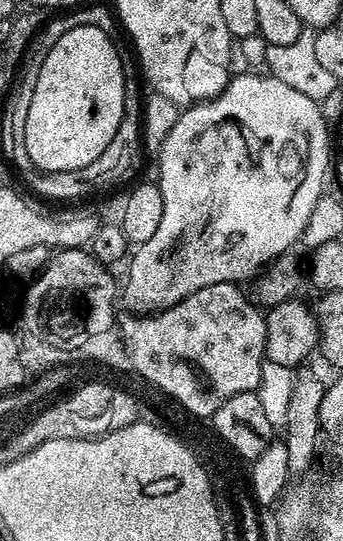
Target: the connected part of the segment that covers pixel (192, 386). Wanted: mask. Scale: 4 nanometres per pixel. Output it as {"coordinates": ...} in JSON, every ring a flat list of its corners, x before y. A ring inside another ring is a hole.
{"coordinates":[[233,282,200,288,200,292,192,292,172,308,149,315,143,321,145,330,140,338,134,336,132,323,122,326,120,340,129,344,135,366,198,413,214,409,219,398,234,390,257,391,261,383,266,320,263,311,238,290]]}

